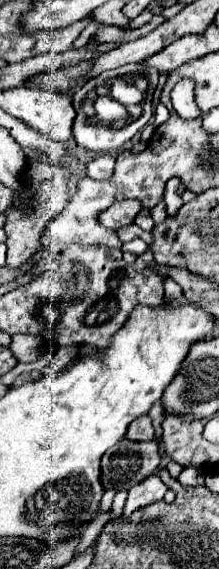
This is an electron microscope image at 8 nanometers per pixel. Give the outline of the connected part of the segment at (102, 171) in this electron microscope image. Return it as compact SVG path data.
M101 155L97 159L93 159L91 163L87 163L87 175L91 179L109 179L109 175L113 175L113 167L115 167L115 157L113 155Z

